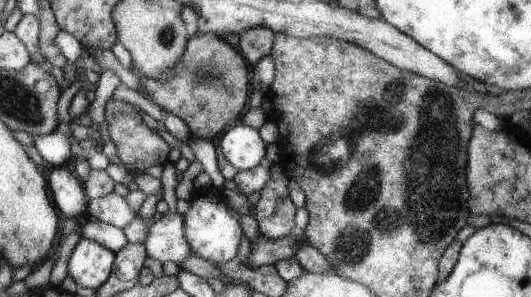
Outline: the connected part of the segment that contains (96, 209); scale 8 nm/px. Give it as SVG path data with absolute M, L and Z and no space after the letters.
M113 191L98 199L89 200L85 210L94 219L120 229L136 217L136 213L131 210L129 203Z

